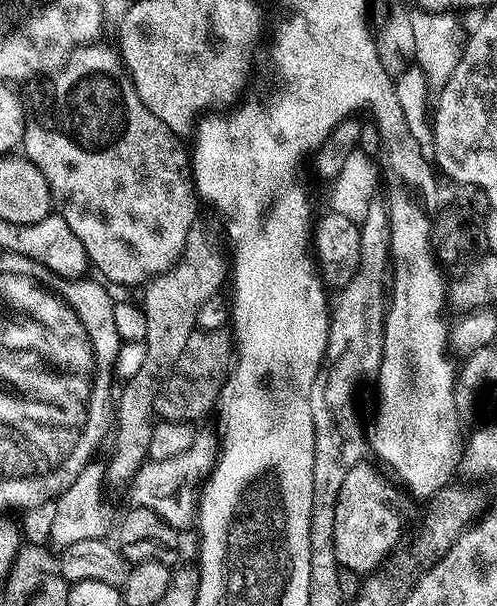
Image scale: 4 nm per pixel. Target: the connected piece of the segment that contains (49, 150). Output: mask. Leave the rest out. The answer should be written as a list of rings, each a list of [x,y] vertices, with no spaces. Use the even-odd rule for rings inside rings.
[[[99,44],[78,45],[66,57],[63,68],[48,78],[49,86],[42,91],[41,98],[33,105],[33,110],[29,109],[25,114],[25,133],[21,136],[20,148],[23,150],[23,156],[31,163],[35,163],[35,167],[43,173],[43,179],[47,181],[56,212],[67,223],[67,227],[71,227],[71,231],[75,231],[75,236],[83,243],[83,251],[87,251],[90,266],[94,270],[97,268],[102,273],[100,276],[110,286],[137,284],[140,286],[146,279],[152,279],[158,273],[166,273],[181,258],[181,253],[187,243],[187,231],[191,231],[194,221],[199,217],[199,213],[197,213],[199,198],[191,176],[191,157],[186,146],[185,149],[181,146],[182,138],[169,130],[145,106],[143,99],[139,99],[139,91],[135,91],[133,80],[129,77],[129,70],[121,60],[118,50],[114,46],[112,49],[109,45]]]

